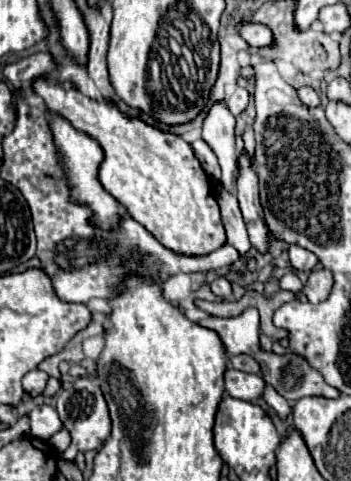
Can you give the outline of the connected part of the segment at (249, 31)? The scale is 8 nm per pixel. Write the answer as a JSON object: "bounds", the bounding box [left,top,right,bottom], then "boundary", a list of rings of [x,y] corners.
{"bounds":[236,22,274,48],"boundary":[[[240,22],[236,26],[238,34],[246,40],[248,46],[256,46],[256,48],[270,48],[274,46],[274,34],[266,24],[258,24],[258,22]]]}

